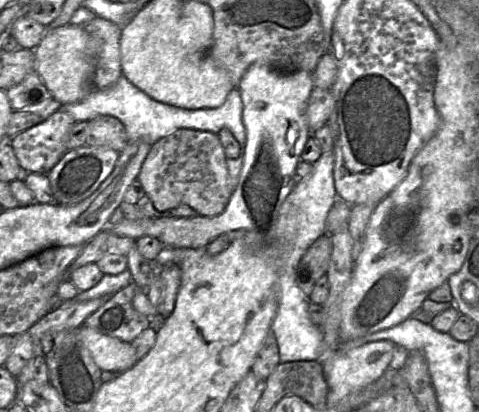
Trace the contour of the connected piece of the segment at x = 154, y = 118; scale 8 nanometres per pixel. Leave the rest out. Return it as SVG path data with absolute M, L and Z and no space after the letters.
M122 74L112 87L93 91L76 103L62 105L59 110L67 112L75 122L89 121L102 115L114 117L125 127L129 141L145 141L151 145L181 128L209 131L214 134L218 134L222 128L228 128L240 145L238 157L226 158L229 181L234 191L239 180L246 149L247 135L243 123L243 108L243 101L238 88L233 89L219 107L185 109L154 100L134 86Z

